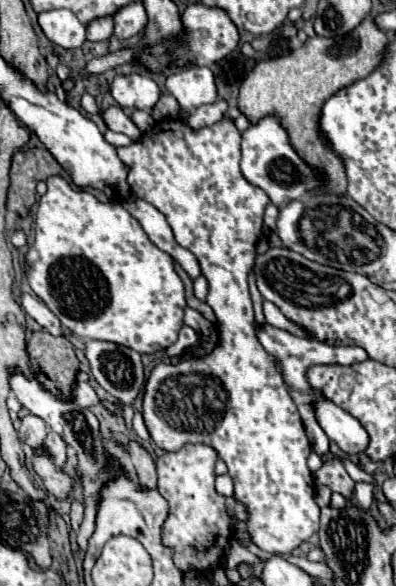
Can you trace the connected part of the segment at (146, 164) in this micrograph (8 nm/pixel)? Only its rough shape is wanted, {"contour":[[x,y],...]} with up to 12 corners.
{"contour":[[228,118],[118,148],[210,284],[220,344],[158,364],[158,448],[212,446],[252,542],[318,530],[304,422],[254,332],[270,198]]}

